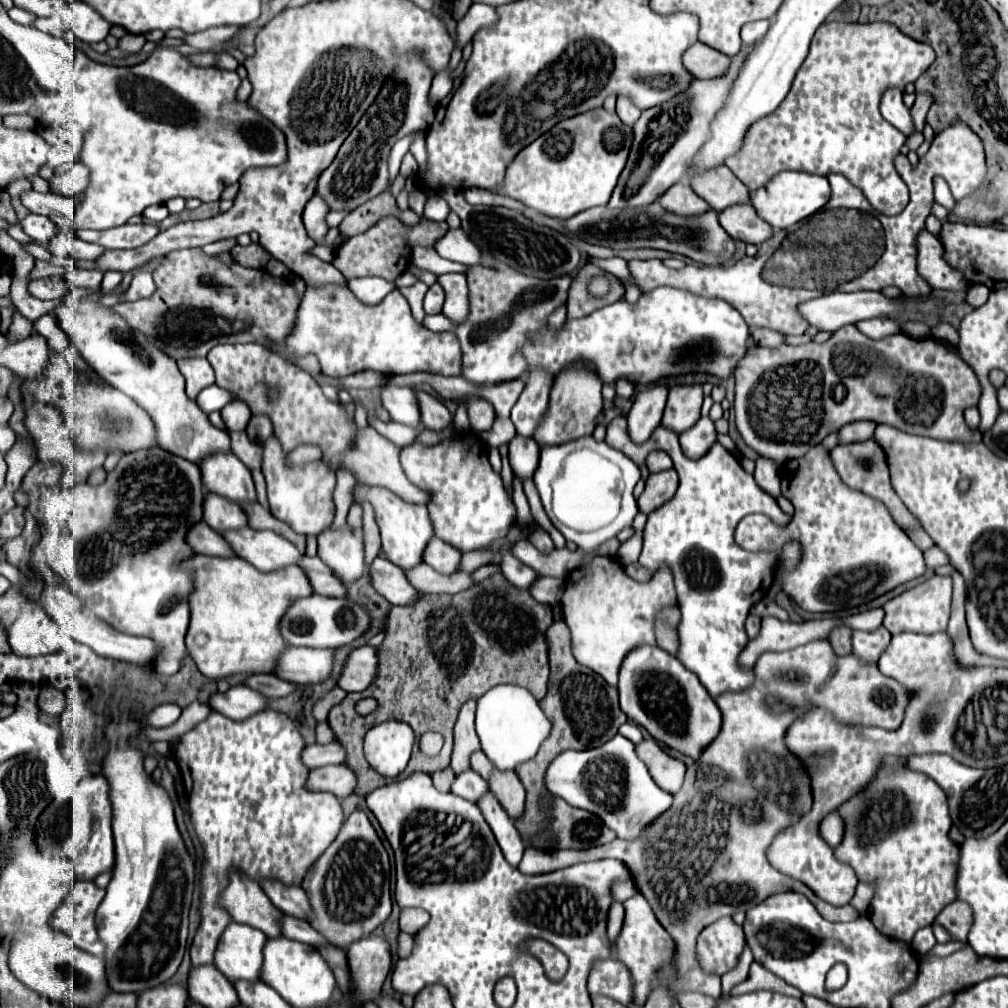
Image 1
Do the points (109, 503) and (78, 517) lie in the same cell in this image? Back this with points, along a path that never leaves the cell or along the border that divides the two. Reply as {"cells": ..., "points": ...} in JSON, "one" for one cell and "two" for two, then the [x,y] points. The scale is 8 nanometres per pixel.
{"cells":"one","points":[[86,519]]}

